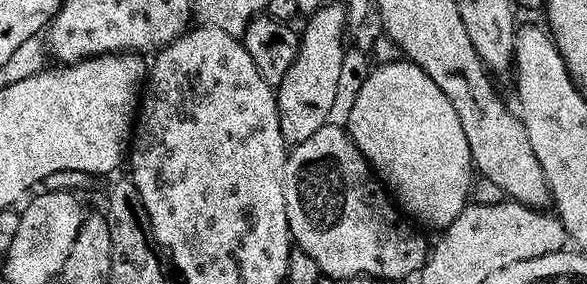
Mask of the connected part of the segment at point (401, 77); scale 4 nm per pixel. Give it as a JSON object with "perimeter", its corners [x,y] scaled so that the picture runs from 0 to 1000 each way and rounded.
{"perimeter":[[[680,218],[661,222],[656,236],[647,239],[642,232],[632,254],[632,264],[617,306],[617,331],[610,338],[610,359],[603,370],[603,398],[596,398],[596,426],[589,458],[605,496],[608,525],[613,528],[624,553],[624,567],[634,585],[641,627],[647,634],[661,683],[678,718],[683,746],[690,761],[700,764],[710,789],[724,785],[726,796],[738,799],[743,820],[755,820],[761,813],[767,792],[773,792],[773,778],[780,778],[780,764],[787,764],[787,750],[801,722],[797,683],[804,673],[804,616],[807,620],[801,496],[794,496],[794,468],[787,458],[787,426],[780,426],[780,384],[773,384],[773,370],[767,370],[767,342],[760,342],[760,327],[753,327],[753,313],[746,313],[741,285],[710,222]]]}

